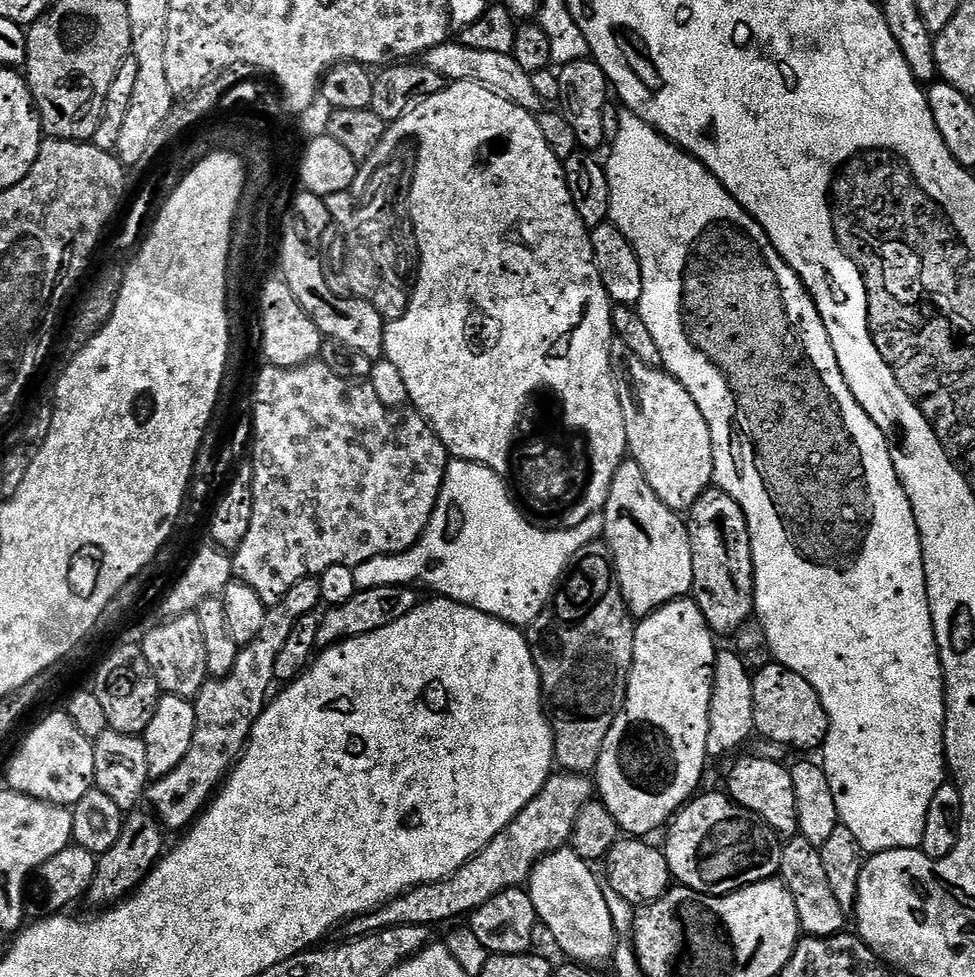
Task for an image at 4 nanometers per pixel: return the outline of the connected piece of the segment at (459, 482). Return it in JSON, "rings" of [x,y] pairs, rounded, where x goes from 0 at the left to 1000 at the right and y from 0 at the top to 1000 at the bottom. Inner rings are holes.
{"rings":[[[464,469],[459,472],[447,521],[431,552],[422,561],[403,564],[403,569],[378,568],[372,575],[364,578],[363,596],[366,603],[397,598],[436,598],[452,611],[469,614],[471,618],[477,618],[486,624],[494,624],[507,633],[537,645],[553,633],[558,622],[562,621],[589,567],[593,567],[593,563],[597,563],[603,557],[612,556],[618,547],[618,523],[610,524],[592,540],[553,540],[533,525],[521,504],[521,496],[506,479],[481,471]]]}

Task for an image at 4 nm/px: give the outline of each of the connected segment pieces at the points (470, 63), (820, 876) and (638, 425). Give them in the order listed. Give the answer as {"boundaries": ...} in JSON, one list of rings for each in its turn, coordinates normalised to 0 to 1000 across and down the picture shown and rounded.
{"boundaries":[[[[461,43],[450,45],[435,54],[433,64],[441,72],[453,76],[456,84],[470,82],[490,84],[494,88],[513,95],[523,104],[535,108],[541,115],[553,117],[559,114],[560,105],[552,98],[547,75],[535,72],[535,68],[531,68],[531,63],[523,55],[507,55],[504,51],[482,51],[482,47],[477,45]]],[[[816,855],[801,867],[798,897],[814,919],[821,953],[825,958],[861,958],[867,953],[868,936],[851,912],[851,902],[847,900],[847,890],[843,887],[841,869],[827,862],[825,856]]],[[[634,347],[628,349],[628,379],[632,383],[632,398],[638,411],[638,424],[642,428],[642,448],[644,449],[644,467],[663,485],[667,502],[687,522],[702,526],[716,514],[716,510],[725,499],[731,498],[732,461],[728,448],[728,436],[716,420],[716,411],[708,405],[704,395],[695,391],[686,381],[677,377],[668,377],[658,371],[649,359]]]]}

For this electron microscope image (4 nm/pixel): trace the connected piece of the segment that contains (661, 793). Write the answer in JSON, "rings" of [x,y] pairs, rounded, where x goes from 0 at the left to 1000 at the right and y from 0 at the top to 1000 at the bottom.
{"rings":[[[709,612],[692,614],[683,620],[679,620],[673,626],[659,632],[652,639],[650,649],[650,673],[648,675],[648,685],[644,691],[644,715],[640,719],[640,725],[634,731],[630,743],[626,743],[626,751],[622,751],[622,759],[617,764],[617,772],[613,776],[613,784],[609,791],[609,807],[613,812],[615,822],[630,833],[634,841],[637,853],[648,858],[665,858],[668,852],[673,852],[682,846],[692,836],[693,832],[715,814],[714,806],[718,802],[718,797],[722,794],[722,785],[728,781],[726,773],[726,752],[728,751],[728,714],[730,713],[730,695],[732,694],[732,682],[734,681],[734,668],[736,666],[735,652],[730,646],[730,642],[724,637],[720,624],[714,619],[714,615]]]}

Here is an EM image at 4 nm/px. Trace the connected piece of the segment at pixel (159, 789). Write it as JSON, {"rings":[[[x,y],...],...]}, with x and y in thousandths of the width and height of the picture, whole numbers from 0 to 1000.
{"rings":[[[327,593],[308,594],[285,617],[276,621],[269,645],[265,645],[257,659],[247,662],[240,686],[231,692],[213,695],[199,713],[201,746],[195,772],[191,772],[177,790],[163,795],[150,812],[151,822],[156,822],[155,830],[169,849],[192,849],[213,826],[219,812],[246,777],[263,737],[272,727],[283,696],[281,678],[285,678],[285,669],[293,662],[306,633],[325,625],[329,618]]]}

